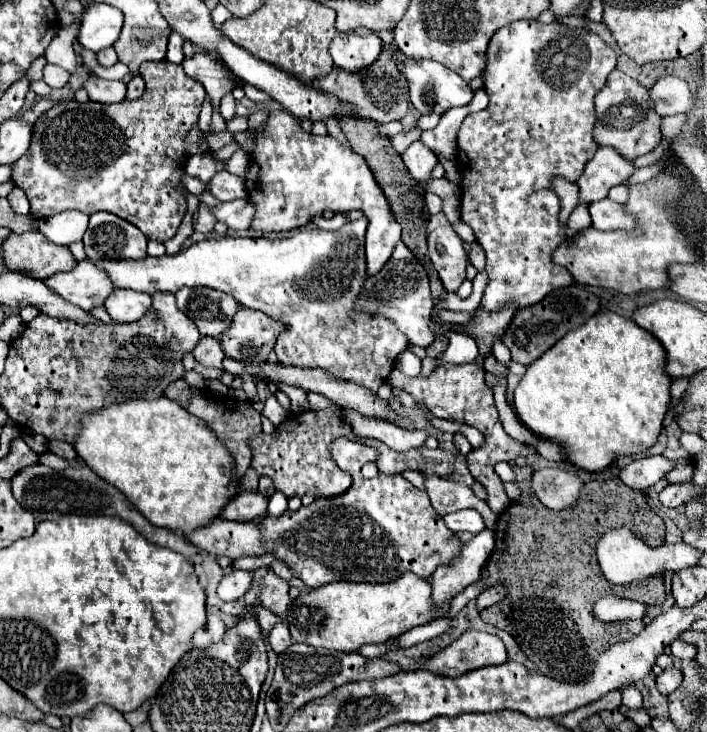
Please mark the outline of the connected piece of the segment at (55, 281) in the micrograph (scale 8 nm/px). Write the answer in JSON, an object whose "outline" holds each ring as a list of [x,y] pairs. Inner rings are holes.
{"outline":[[[88,259],[78,261],[78,265],[68,273],[56,273],[44,279],[56,295],[68,299],[68,303],[90,311],[92,307],[102,307],[106,297],[114,291],[112,281],[104,271],[100,271]]]}

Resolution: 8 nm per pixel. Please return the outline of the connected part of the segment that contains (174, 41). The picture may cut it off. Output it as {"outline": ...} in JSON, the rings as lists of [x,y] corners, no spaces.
{"outline":[[[172,31],[170,43],[168,43],[168,57],[166,57],[170,63],[182,63],[182,59],[184,59],[182,45],[184,45],[184,37],[178,35],[176,31]]]}

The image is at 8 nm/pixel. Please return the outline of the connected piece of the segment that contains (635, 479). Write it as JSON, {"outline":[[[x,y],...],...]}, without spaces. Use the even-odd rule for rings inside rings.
{"outline":[[[652,455],[652,457],[644,457],[644,459],[634,459],[630,465],[626,465],[620,471],[618,477],[622,479],[624,485],[646,491],[648,487],[652,487],[654,483],[664,479],[672,467],[674,467],[674,461],[670,461],[662,455]]]}

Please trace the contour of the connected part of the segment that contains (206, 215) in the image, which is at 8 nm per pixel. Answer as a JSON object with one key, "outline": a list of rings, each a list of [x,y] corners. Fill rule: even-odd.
{"outline":[[[200,203],[200,207],[194,211],[194,231],[210,233],[214,225],[216,225],[216,217],[212,215],[212,211],[208,211],[204,203]]]}

